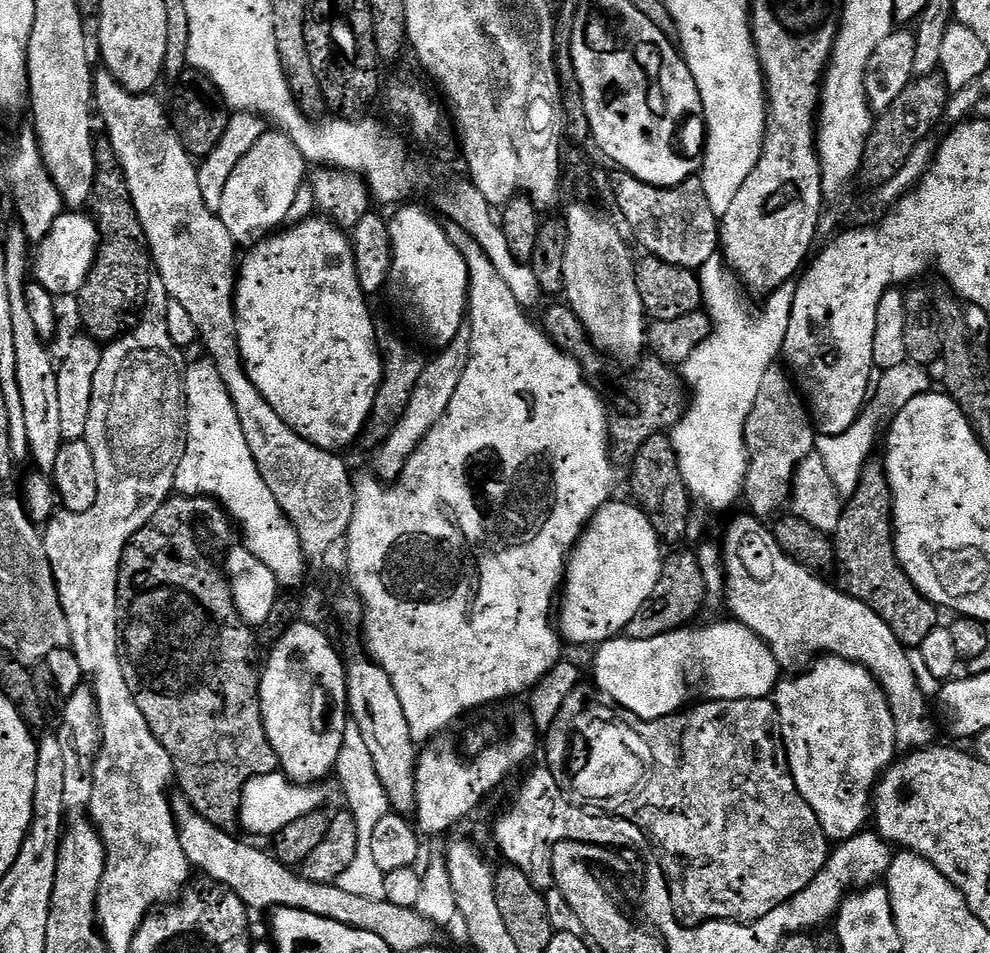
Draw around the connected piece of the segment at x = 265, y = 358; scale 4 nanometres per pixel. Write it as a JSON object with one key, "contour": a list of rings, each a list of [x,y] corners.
{"contour":[[[331,219],[304,220],[293,228],[285,227],[275,234],[268,234],[259,242],[251,245],[248,257],[243,257],[238,268],[238,279],[236,282],[236,325],[238,326],[240,357],[244,359],[244,369],[258,386],[262,398],[274,406],[278,418],[290,425],[302,438],[306,438],[314,446],[324,448],[327,452],[339,453],[340,448],[347,444],[359,441],[362,436],[361,430],[367,428],[368,417],[372,414],[372,407],[376,401],[376,395],[380,390],[380,383],[384,381],[384,358],[378,343],[378,331],[376,324],[372,321],[372,312],[368,309],[369,297],[365,296],[362,286],[358,282],[358,270],[354,266],[354,254],[352,253],[352,241],[347,235],[344,236],[339,227]]]}

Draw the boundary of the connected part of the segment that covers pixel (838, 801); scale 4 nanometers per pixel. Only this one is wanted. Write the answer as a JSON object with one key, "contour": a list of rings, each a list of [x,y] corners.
{"contour":[[[823,655],[807,670],[801,671],[791,678],[781,679],[780,683],[776,685],[774,703],[778,710],[780,732],[784,735],[784,748],[788,752],[788,765],[792,771],[792,777],[798,786],[798,790],[802,794],[802,798],[814,810],[814,814],[818,818],[822,830],[828,835],[829,841],[839,842],[842,840],[849,840],[851,836],[857,836],[860,832],[865,831],[867,824],[864,823],[866,823],[867,820],[869,823],[870,820],[870,805],[874,800],[874,789],[880,777],[884,775],[886,769],[898,756],[894,714],[890,710],[890,702],[886,698],[886,694],[880,689],[880,683],[877,682],[860,664],[844,660],[840,656]]]}

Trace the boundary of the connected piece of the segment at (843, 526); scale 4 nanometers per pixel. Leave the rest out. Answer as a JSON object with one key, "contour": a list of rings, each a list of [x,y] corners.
{"contour":[[[870,462],[864,467],[864,477],[860,480],[858,490],[853,496],[847,497],[846,503],[841,507],[838,530],[831,533],[831,537],[832,545],[836,548],[836,572],[838,577],[840,576],[838,581],[840,591],[870,606],[870,610],[874,610],[874,614],[878,614],[884,619],[886,626],[894,630],[894,634],[904,643],[905,648],[919,649],[927,636],[935,632],[938,627],[936,621],[938,608],[917,590],[914,582],[910,582],[906,570],[896,557],[896,543],[892,532],[892,487],[888,484],[883,463]]]}

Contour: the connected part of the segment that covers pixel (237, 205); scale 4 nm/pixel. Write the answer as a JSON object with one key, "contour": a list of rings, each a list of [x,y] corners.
{"contour":[[[279,130],[265,131],[264,135],[258,138],[250,152],[246,154],[226,183],[226,190],[222,195],[221,208],[218,211],[220,221],[230,230],[230,238],[236,241],[237,245],[248,246],[259,241],[265,234],[279,229],[285,223],[284,219],[292,212],[292,207],[296,204],[296,195],[300,192],[300,187],[305,187],[306,161],[304,155],[294,146],[294,142],[289,136],[285,136]]]}

